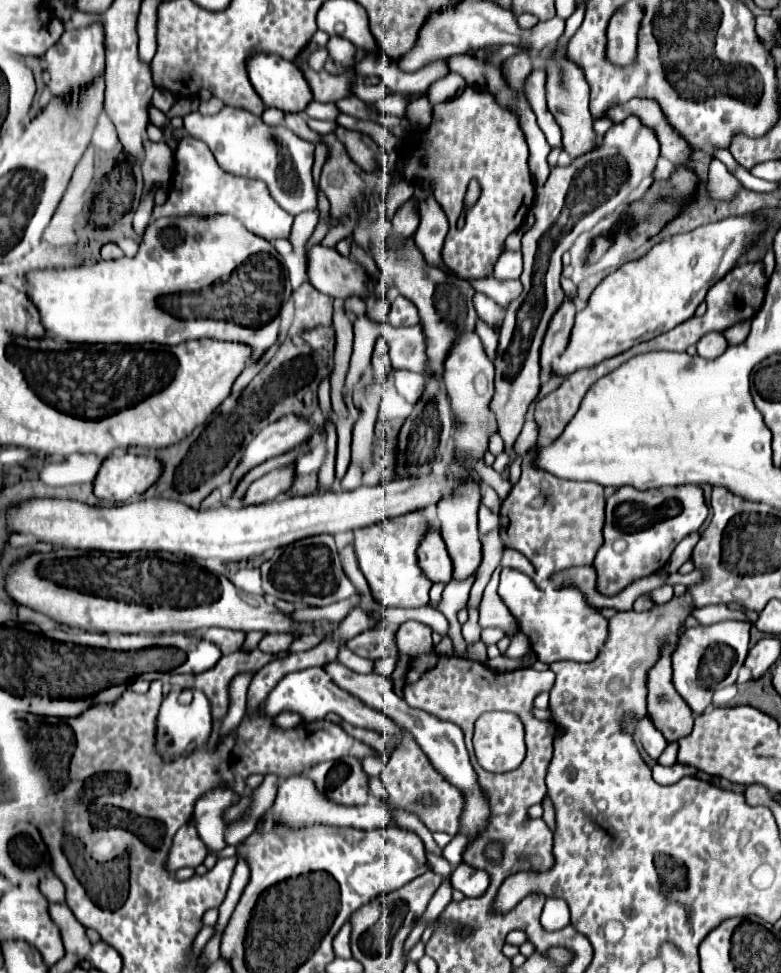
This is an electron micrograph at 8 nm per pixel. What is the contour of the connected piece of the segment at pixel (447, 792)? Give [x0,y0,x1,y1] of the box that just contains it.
[382,732,464,836]

